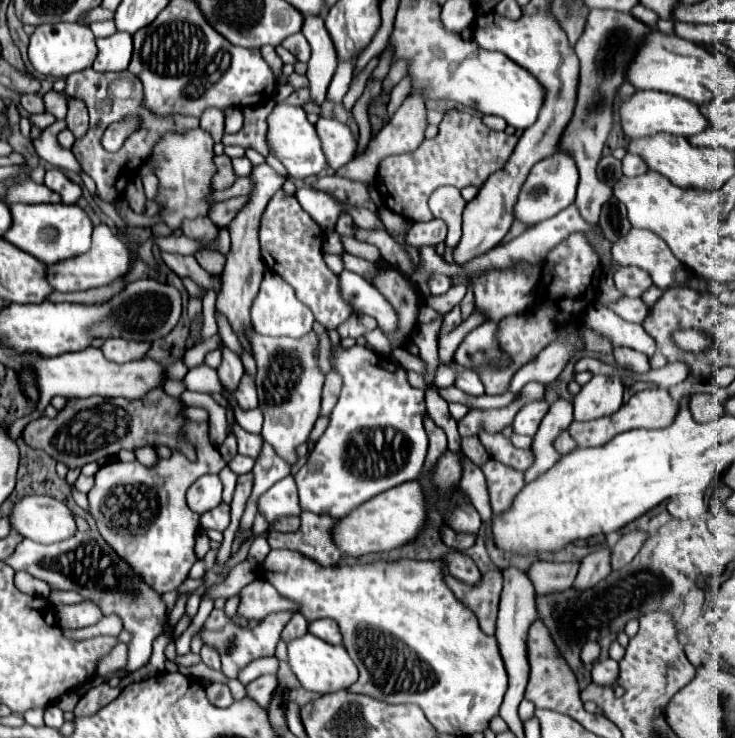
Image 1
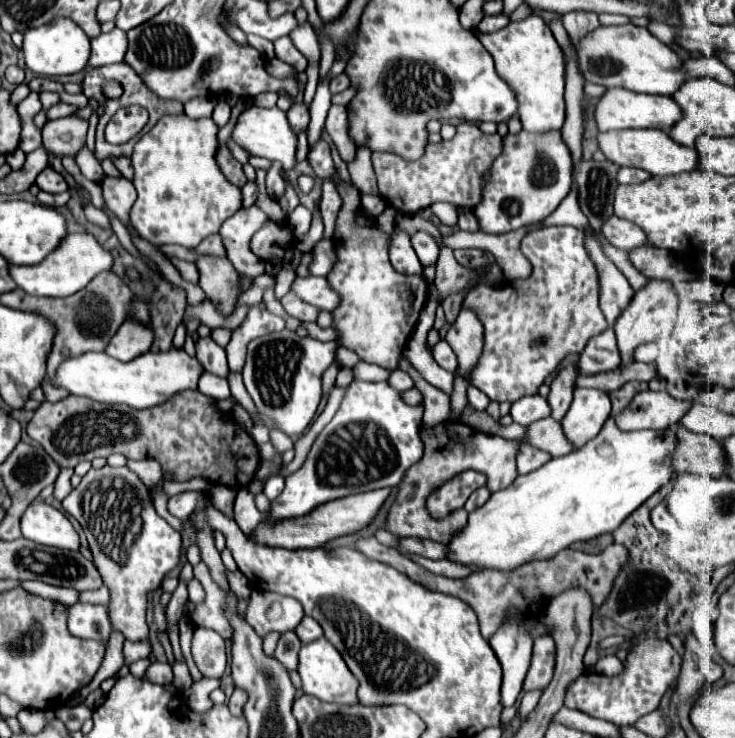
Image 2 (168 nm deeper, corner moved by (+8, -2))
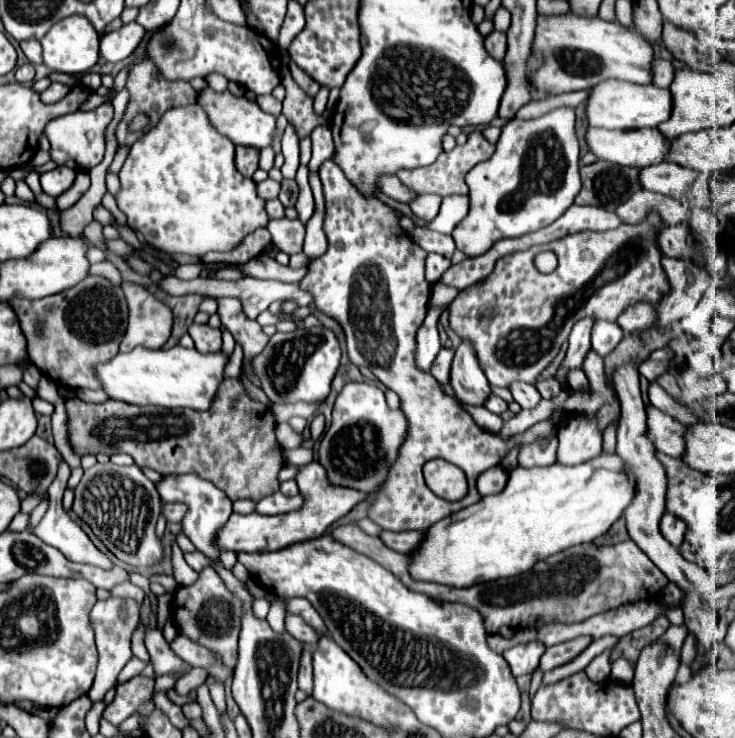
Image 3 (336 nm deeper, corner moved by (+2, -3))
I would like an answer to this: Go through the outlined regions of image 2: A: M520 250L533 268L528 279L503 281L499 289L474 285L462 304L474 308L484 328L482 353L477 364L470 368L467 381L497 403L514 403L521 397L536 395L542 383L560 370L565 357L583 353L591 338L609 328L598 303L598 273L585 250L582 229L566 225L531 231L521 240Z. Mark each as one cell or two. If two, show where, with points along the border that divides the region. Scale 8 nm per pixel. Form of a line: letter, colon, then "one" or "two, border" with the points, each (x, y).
A: one

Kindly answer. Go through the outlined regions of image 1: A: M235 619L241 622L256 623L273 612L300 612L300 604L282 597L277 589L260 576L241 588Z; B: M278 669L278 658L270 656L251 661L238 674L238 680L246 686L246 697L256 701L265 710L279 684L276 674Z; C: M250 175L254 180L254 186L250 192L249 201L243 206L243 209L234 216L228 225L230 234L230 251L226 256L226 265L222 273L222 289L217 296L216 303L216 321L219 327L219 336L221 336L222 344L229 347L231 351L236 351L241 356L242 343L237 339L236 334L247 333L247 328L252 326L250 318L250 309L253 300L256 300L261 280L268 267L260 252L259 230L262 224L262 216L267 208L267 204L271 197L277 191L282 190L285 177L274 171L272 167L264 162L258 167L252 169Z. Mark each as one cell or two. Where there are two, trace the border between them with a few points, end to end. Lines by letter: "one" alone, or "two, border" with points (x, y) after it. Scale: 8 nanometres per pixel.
A: one
B: two, border (275, 674), (261, 674), (245, 685)
C: two, border (217, 310), (225, 316), (229, 326), (236, 333)

